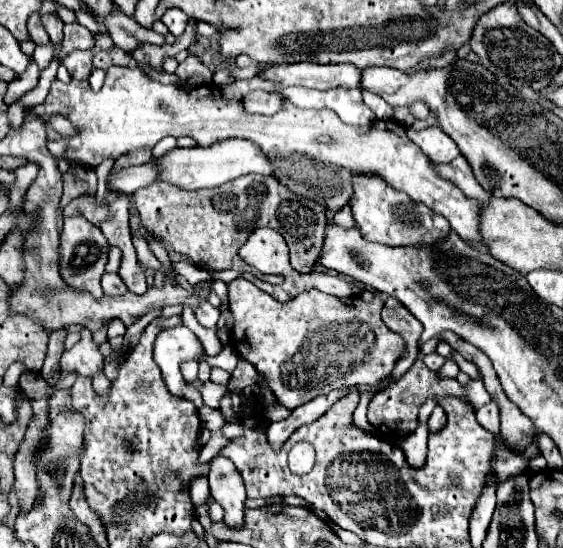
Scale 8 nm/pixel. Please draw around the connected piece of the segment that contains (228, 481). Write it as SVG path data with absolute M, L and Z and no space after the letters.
M216 457L212 461L210 473L210 491L212 499L218 501L224 509L224 523L230 529L240 529L244 525L244 511L246 511L246 491L244 491L244 481L240 479L240 473L228 459Z

